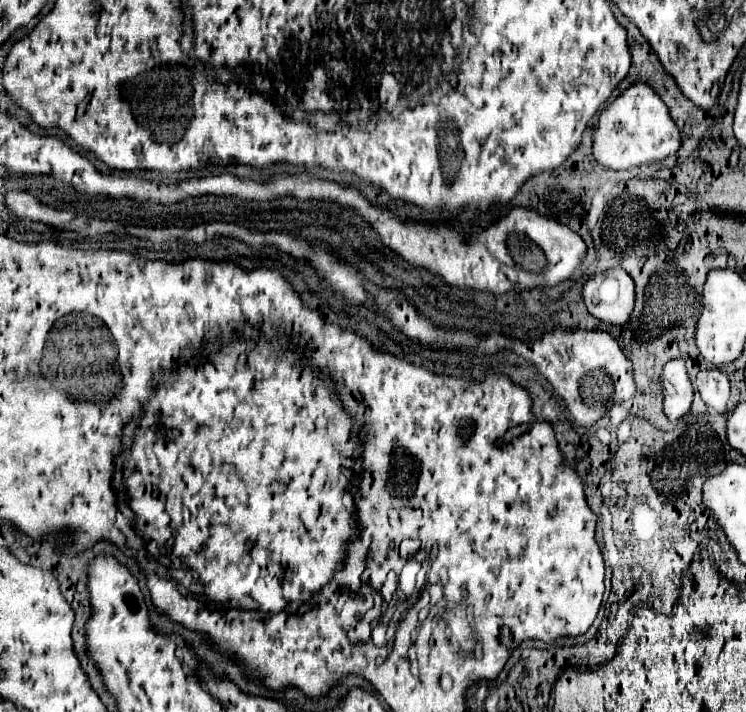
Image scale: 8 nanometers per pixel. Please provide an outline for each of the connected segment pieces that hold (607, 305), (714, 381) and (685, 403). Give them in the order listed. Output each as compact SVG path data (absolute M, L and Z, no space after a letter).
M623 268L607 270L589 278L583 286L583 298L589 314L611 326L627 326L635 308L635 284Z
M703 370L697 374L695 386L709 408L715 408L725 418L729 416L727 400L729 400L729 380L721 370Z
M671 360L665 364L661 374L663 386L663 410L669 420L683 420L689 416L695 388L689 380L683 360Z

